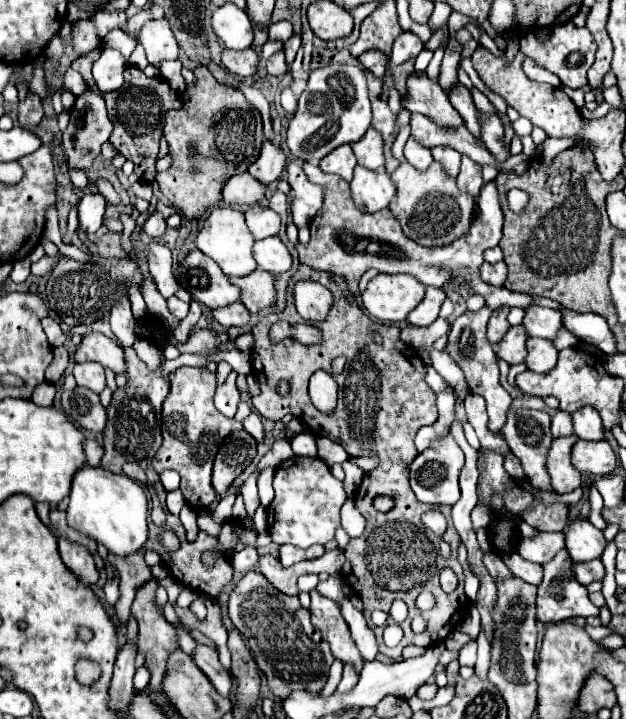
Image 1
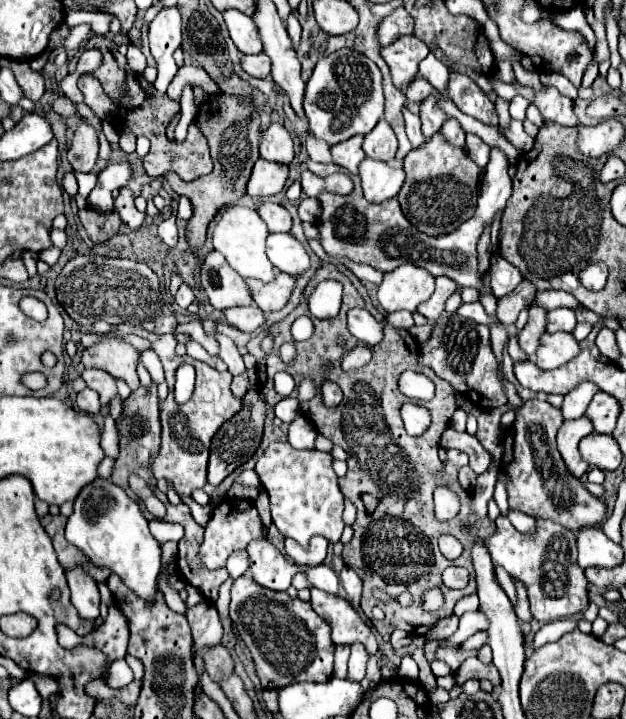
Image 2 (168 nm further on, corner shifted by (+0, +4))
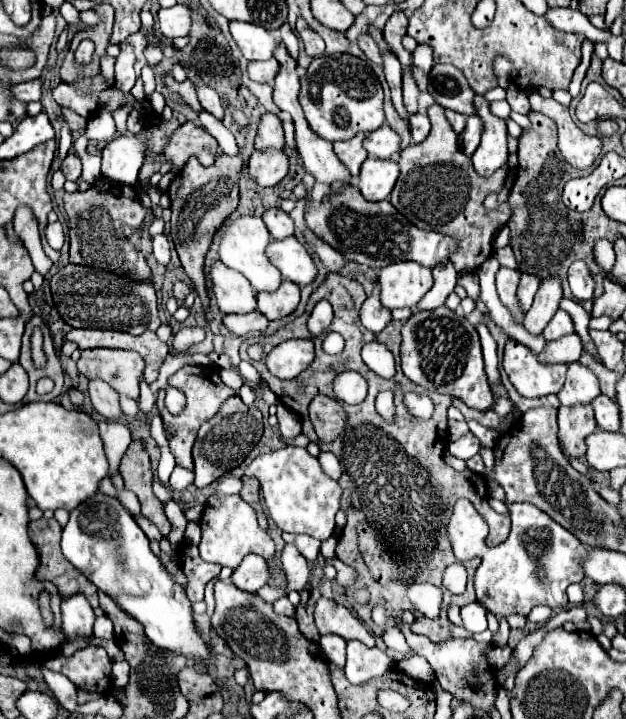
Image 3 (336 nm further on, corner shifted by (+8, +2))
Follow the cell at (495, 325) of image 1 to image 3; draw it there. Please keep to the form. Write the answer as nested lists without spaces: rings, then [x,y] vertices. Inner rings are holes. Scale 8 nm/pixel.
[[[522,273],[520,285],[518,285],[518,301],[520,301],[520,309],[522,309],[524,313],[530,309],[532,299],[534,299],[538,287],[540,287],[540,279],[536,279],[534,275]]]

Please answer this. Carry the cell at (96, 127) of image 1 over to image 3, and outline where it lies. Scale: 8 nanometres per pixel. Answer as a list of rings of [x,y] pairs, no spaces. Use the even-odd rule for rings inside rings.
[[[68,153],[68,157],[62,163],[62,171],[64,171],[64,175],[66,175],[68,181],[76,181],[80,177],[80,171],[82,171],[80,157],[74,155],[74,153]]]

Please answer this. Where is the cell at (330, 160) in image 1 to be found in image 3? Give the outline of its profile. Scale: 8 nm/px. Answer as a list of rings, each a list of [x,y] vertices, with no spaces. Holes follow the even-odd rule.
[[[358,133],[354,135],[352,139],[348,141],[338,141],[334,143],[334,153],[336,157],[342,161],[342,165],[350,171],[352,177],[358,177],[358,171],[360,171],[360,165],[364,163],[364,159],[368,157],[364,147],[362,147],[362,139],[364,139],[364,133]]]

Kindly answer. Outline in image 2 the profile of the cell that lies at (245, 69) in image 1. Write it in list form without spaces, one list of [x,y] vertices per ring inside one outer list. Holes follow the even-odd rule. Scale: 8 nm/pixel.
[[[260,53],[260,55],[246,55],[242,59],[242,69],[252,75],[252,77],[260,77],[260,79],[266,79],[270,75],[270,59],[266,57],[266,53]]]

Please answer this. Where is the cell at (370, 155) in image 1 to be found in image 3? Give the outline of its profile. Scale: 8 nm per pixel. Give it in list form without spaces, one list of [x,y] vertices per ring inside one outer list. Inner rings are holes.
[[[384,123],[380,129],[366,133],[364,149],[368,151],[368,157],[390,159],[394,153],[400,151],[400,137]]]

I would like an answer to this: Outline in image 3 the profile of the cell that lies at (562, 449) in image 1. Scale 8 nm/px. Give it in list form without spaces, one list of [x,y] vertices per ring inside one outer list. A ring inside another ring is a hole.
[[[590,405],[558,409],[558,441],[568,459],[584,455],[584,439],[592,431],[596,431],[596,421]]]

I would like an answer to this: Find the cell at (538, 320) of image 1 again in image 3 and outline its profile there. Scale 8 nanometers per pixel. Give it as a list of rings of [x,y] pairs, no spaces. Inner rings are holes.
[[[558,309],[556,315],[552,317],[552,321],[548,323],[548,327],[544,329],[544,337],[546,341],[552,341],[552,339],[558,339],[562,335],[568,335],[568,333],[574,333],[574,325],[572,325],[572,319],[566,311]]]

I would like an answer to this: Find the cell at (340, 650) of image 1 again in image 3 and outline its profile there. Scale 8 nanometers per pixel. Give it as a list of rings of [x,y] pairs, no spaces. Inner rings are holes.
[[[318,599],[316,607],[314,607],[314,619],[316,619],[316,627],[320,635],[340,635],[342,639],[350,641],[350,639],[358,639],[368,647],[374,647],[374,637],[370,635],[370,631],[360,623],[358,617],[352,615],[350,609],[346,609],[344,605],[338,605],[332,599]]]

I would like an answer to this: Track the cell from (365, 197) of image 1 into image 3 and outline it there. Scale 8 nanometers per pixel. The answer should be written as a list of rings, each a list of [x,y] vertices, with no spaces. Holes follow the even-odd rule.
[[[366,159],[360,169],[358,189],[368,201],[382,201],[388,199],[394,183],[398,179],[398,163],[396,161],[378,161]]]

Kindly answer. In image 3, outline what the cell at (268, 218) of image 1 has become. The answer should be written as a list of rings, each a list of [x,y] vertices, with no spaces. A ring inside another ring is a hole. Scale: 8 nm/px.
[[[280,207],[268,209],[262,219],[264,219],[264,223],[266,223],[266,227],[274,239],[284,239],[284,237],[290,237],[294,233],[292,219]]]

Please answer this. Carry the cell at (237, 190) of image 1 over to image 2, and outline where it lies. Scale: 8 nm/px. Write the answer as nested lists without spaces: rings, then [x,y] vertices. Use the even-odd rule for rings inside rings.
[[[258,159],[252,177],[248,181],[248,195],[252,197],[276,195],[284,189],[286,179],[288,179],[288,165]]]

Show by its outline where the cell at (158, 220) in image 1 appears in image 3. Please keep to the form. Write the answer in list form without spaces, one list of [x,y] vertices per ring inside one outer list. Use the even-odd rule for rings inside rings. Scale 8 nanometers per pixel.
[[[156,235],[154,239],[154,257],[158,263],[162,265],[168,265],[168,261],[171,259],[171,243],[168,241],[166,235]]]

